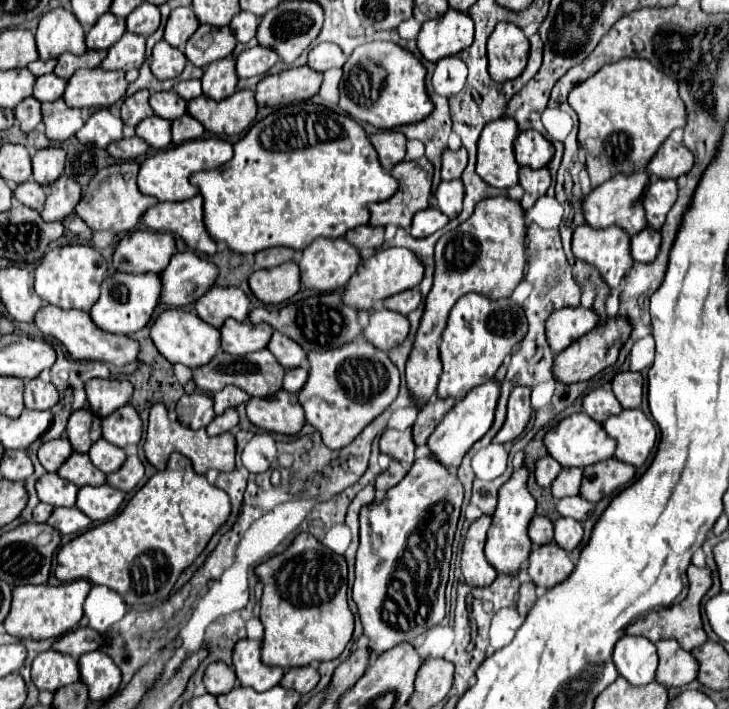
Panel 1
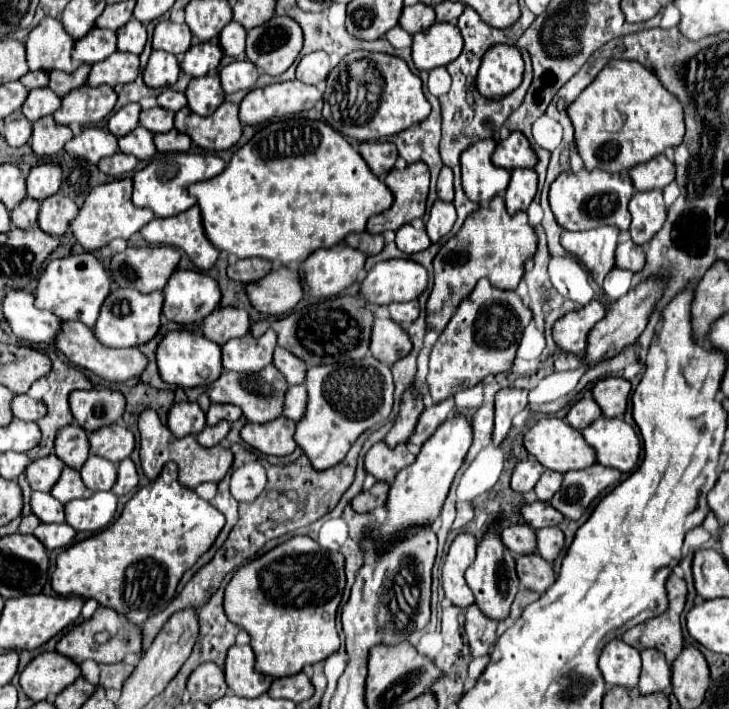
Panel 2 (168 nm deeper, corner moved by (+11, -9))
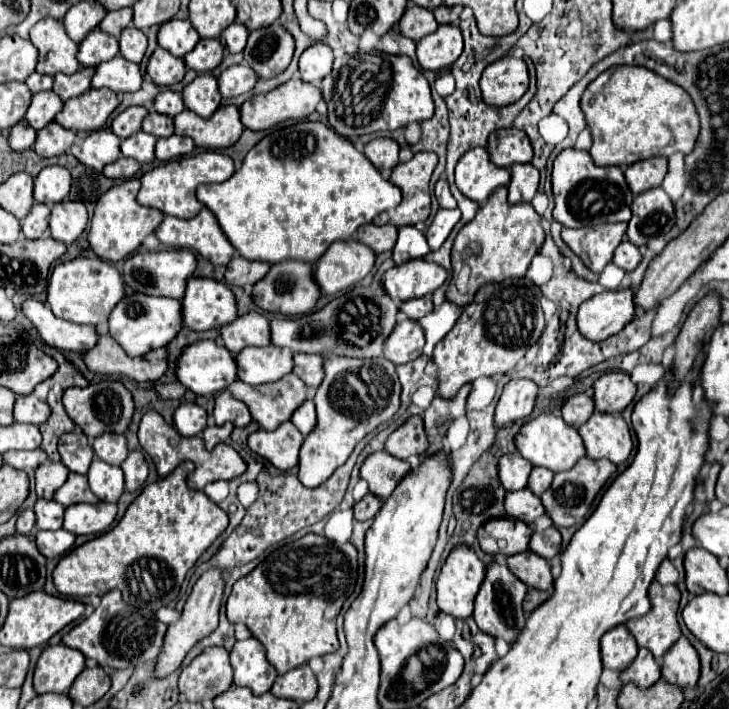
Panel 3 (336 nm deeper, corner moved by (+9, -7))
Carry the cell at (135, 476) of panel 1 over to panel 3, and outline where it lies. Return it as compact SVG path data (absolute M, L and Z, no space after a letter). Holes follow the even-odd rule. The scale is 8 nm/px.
M131 451L129 457L123 461L121 469L125 473L125 489L127 491L137 491L149 475L149 467L147 467L147 461L141 451Z

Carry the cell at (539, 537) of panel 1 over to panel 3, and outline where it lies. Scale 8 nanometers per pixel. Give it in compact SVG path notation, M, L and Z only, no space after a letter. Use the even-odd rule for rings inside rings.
M511 517L491 519L487 525L479 527L477 539L485 553L489 555L515 555L529 549L529 539L533 531L527 523L519 523Z

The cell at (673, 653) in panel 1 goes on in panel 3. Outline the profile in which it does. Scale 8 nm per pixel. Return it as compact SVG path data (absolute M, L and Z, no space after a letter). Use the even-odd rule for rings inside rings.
M639 649L637 657L631 661L631 667L623 669L619 673L619 679L623 685L627 683L635 683L641 689L647 689L651 685L655 685L661 679L661 667L657 665L657 661L653 659L651 651L647 649Z

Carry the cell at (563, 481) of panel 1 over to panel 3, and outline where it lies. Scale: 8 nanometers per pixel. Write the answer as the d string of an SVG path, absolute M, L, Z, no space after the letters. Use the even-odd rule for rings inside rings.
M535 467L529 475L529 489L535 493L535 495L541 495L551 483L553 483L553 475L551 471L547 471L545 467Z

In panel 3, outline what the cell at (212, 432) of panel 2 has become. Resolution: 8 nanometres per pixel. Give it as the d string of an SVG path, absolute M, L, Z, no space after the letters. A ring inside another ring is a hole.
M225 423L225 425L221 425L221 427L209 425L209 427L203 431L205 447L207 447L207 449L213 449L217 443L227 441L229 435L231 435L231 431L233 431L233 425L231 425L231 423Z

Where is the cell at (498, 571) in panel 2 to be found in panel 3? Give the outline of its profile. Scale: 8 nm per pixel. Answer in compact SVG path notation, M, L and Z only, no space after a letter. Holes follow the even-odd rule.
M493 563L487 567L485 581L475 599L475 621L479 629L491 637L501 637L509 645L515 643L519 631L525 627L525 613L523 613L523 599L527 593L527 585L519 581L503 563Z

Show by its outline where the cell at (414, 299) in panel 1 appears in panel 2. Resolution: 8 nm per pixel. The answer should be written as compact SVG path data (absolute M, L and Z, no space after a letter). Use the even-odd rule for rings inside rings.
M411 301L411 303L391 303L389 305L389 317L393 321L397 321L399 325L405 323L413 323L419 315L419 303Z

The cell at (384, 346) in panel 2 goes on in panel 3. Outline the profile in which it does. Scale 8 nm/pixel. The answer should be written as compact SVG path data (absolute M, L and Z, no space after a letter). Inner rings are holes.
M405 319L399 321L395 331L389 335L383 353L395 365L403 365L423 355L423 345L425 345L423 327L417 321Z

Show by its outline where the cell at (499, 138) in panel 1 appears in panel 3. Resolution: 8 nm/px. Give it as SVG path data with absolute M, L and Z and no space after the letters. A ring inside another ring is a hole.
M475 147L459 159L455 167L455 185L471 201L483 203L497 187L509 183L509 169L501 169L489 161L487 149Z

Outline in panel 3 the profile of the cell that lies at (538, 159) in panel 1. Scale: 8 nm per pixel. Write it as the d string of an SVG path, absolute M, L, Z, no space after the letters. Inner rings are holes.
M513 127L491 133L487 151L489 151L489 159L499 167L511 167L515 163L529 163L533 159L533 147L527 135Z

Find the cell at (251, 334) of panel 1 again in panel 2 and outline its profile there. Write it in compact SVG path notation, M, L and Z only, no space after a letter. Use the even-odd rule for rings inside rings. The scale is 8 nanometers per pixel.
M269 329L259 339L255 339L251 333L247 337L239 337L233 341L227 341L223 351L223 369L237 371L237 373L257 373L273 359L273 349L277 345L275 333Z

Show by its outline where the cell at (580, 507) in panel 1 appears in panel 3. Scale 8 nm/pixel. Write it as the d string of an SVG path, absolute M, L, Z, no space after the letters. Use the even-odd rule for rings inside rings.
M529 489L521 491L507 491L505 493L505 511L509 517L519 519L527 525L531 525L537 517L545 515L545 509L537 495L533 495Z

